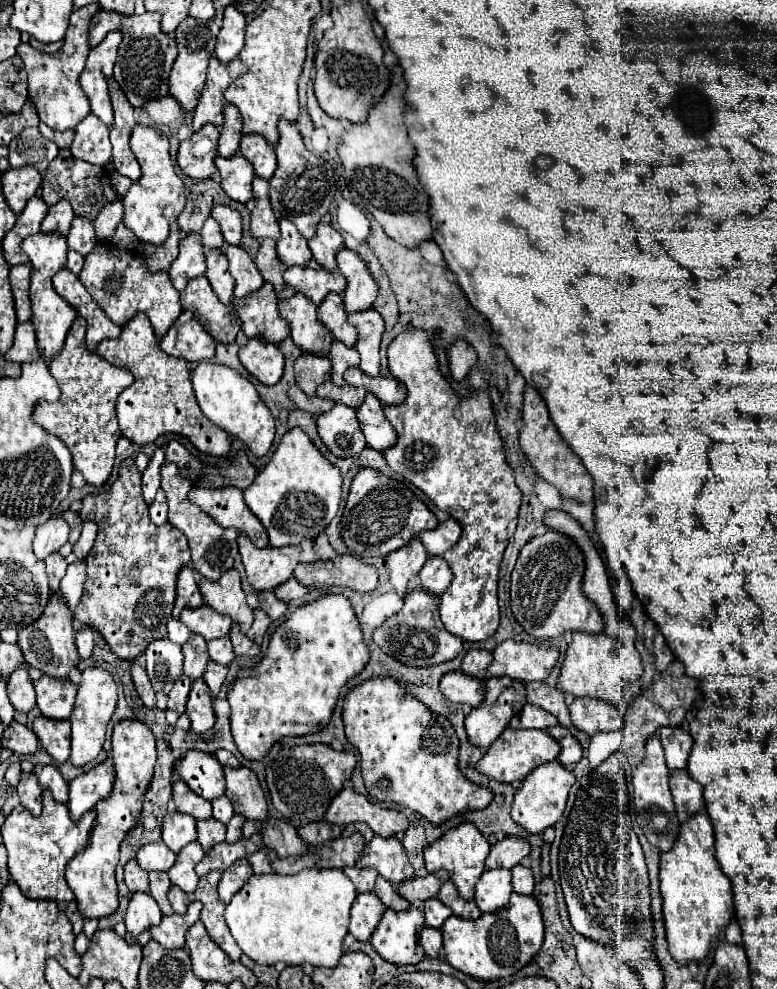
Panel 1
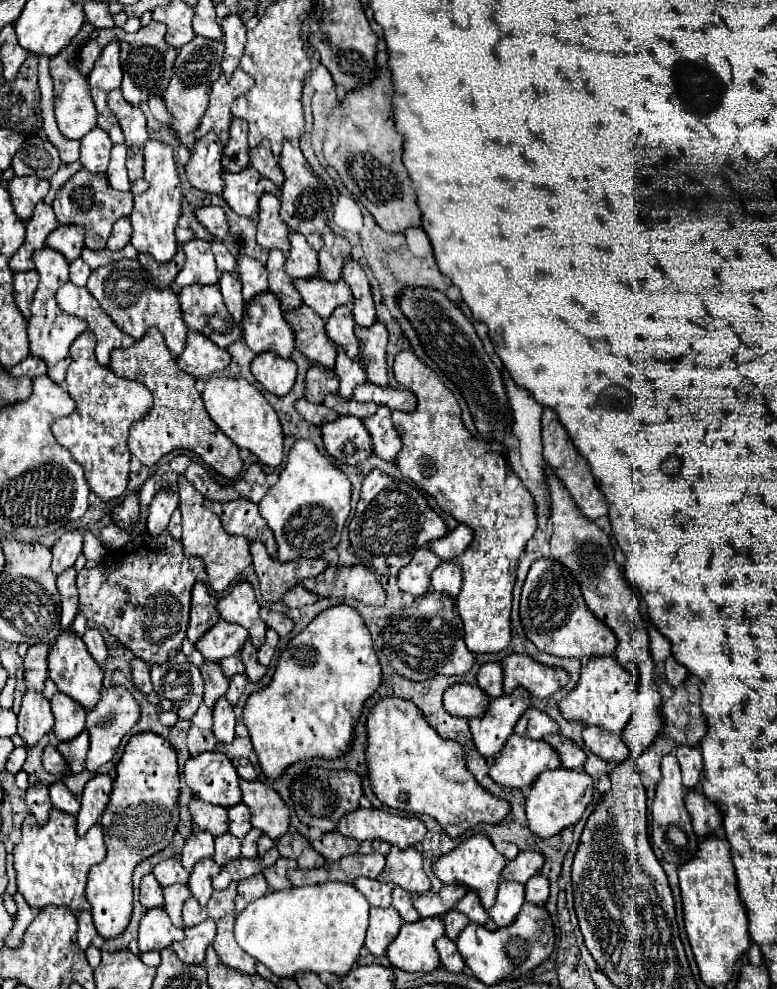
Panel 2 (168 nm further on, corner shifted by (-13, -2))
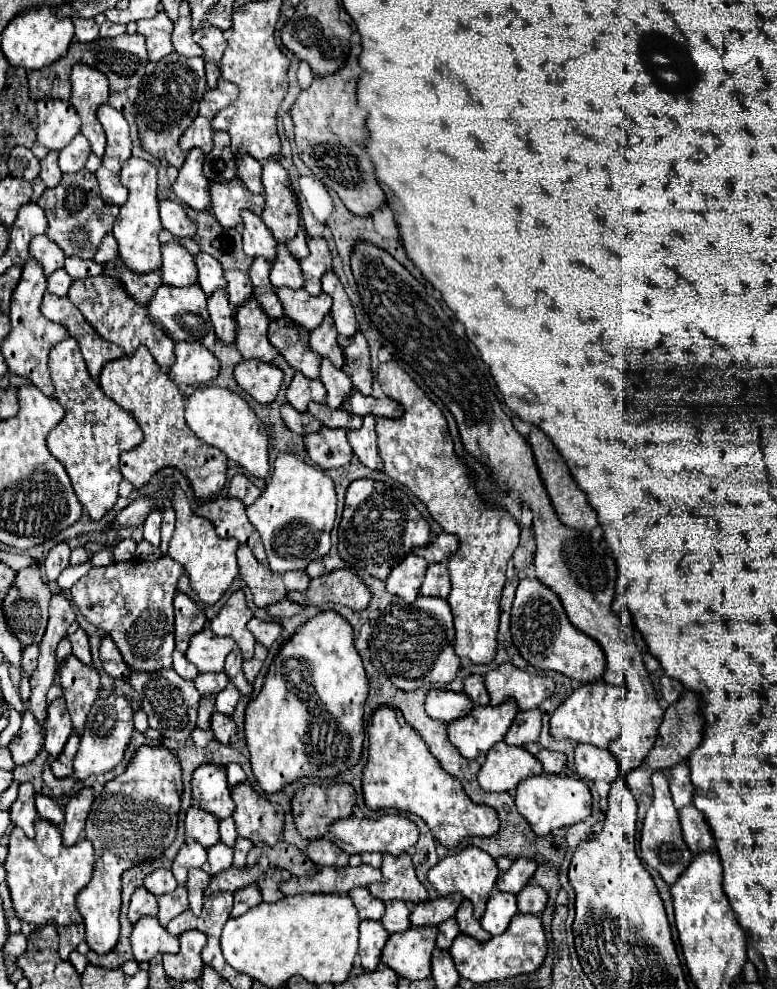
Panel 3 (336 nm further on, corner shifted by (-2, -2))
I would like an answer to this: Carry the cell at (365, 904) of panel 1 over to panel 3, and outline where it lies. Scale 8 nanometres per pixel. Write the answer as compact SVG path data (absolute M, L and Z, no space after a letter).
M361 921L359 927L359 959L367 971L379 967L379 955L385 947L389 931L381 925L381 921Z

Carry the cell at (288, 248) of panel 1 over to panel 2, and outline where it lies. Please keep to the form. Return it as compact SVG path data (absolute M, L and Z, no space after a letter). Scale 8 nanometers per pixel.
M290 233L290 253L286 259L286 275L294 279L310 279L318 275L318 253L304 241L300 233Z

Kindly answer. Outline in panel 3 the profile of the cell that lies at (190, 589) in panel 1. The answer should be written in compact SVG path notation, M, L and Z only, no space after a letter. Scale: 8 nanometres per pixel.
M185 593L175 595L175 643L177 651L185 653L189 647L189 639L205 627L207 619L199 605Z

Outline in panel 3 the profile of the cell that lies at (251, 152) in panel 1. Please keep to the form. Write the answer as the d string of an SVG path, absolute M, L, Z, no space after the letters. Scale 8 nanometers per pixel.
M243 155L237 159L237 175L243 179L245 187L253 193L263 193L261 185L261 163L251 155Z

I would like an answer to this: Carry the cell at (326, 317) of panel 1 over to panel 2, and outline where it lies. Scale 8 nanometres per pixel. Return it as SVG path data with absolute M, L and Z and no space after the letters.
M338 307L326 321L326 335L336 347L344 349L344 353L348 353L350 359L358 359L360 355L360 345L354 337L354 327L356 323L350 307Z

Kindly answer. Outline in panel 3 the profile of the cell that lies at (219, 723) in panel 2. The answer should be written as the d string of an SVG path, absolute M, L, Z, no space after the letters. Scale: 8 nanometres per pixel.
M213 713L213 717L211 717L211 731L213 731L215 739L225 745L225 743L229 743L229 739L237 731L237 727L235 727L231 717L227 717L223 713Z

